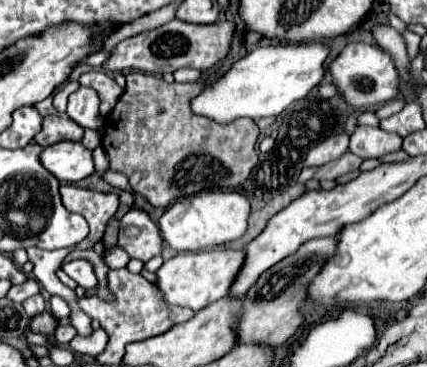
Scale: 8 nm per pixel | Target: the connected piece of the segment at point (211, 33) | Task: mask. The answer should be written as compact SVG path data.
M173 19L159 29L145 31L137 37L129 37L121 41L117 47L113 47L111 57L103 63L103 69L109 69L109 71L135 69L135 71L149 71L149 73L167 73L167 71L173 73L179 67L193 67L193 69L205 71L227 55L233 29L235 25L229 21L211 23L211 25L191 25L191 23Z

